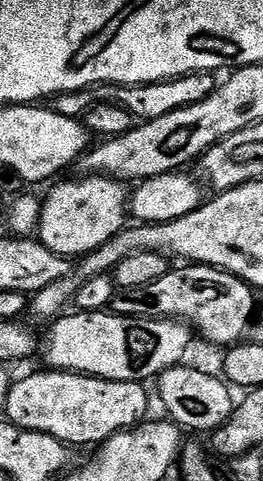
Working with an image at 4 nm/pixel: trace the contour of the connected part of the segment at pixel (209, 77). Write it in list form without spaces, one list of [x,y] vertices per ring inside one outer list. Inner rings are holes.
[[[199,71],[177,79],[164,79],[161,83],[140,83],[137,87],[127,87],[117,83],[99,83],[96,87],[87,87],[65,95],[58,95],[51,100],[50,107],[62,117],[83,120],[84,114],[90,109],[94,109],[94,105],[116,105],[118,109],[126,109],[130,112],[133,120],[143,121],[166,117],[166,113],[174,113],[174,109],[194,105],[198,101],[210,97],[210,93],[214,93],[217,86],[217,76],[211,71]]]

